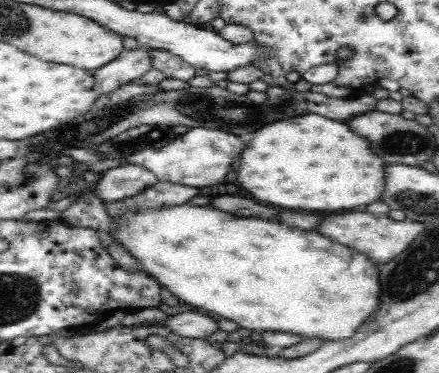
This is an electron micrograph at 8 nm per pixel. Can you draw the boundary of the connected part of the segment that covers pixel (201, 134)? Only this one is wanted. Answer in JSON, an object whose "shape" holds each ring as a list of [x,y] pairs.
{"shape":[[[206,126],[189,128],[173,141],[161,148],[145,148],[126,156],[126,163],[141,165],[151,171],[158,181],[185,185],[187,187],[209,187],[225,179],[233,169],[233,161],[242,156],[245,141],[223,129],[207,129]]]}

